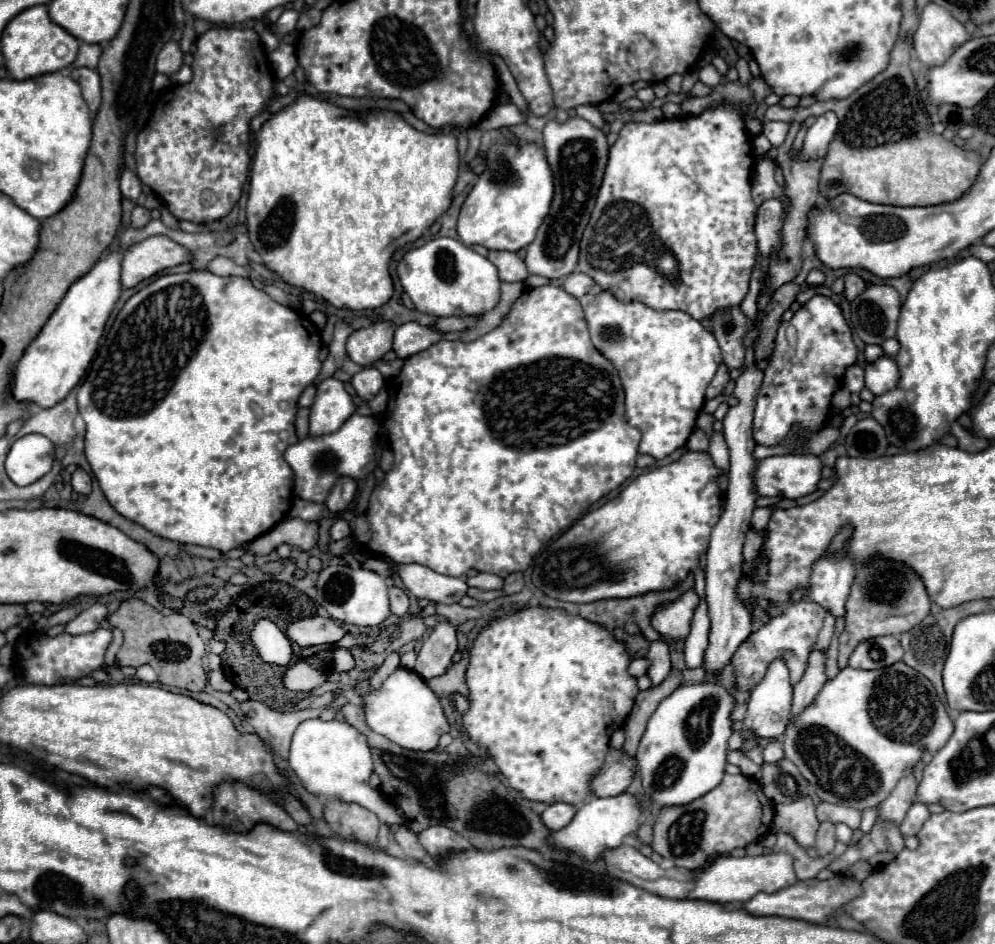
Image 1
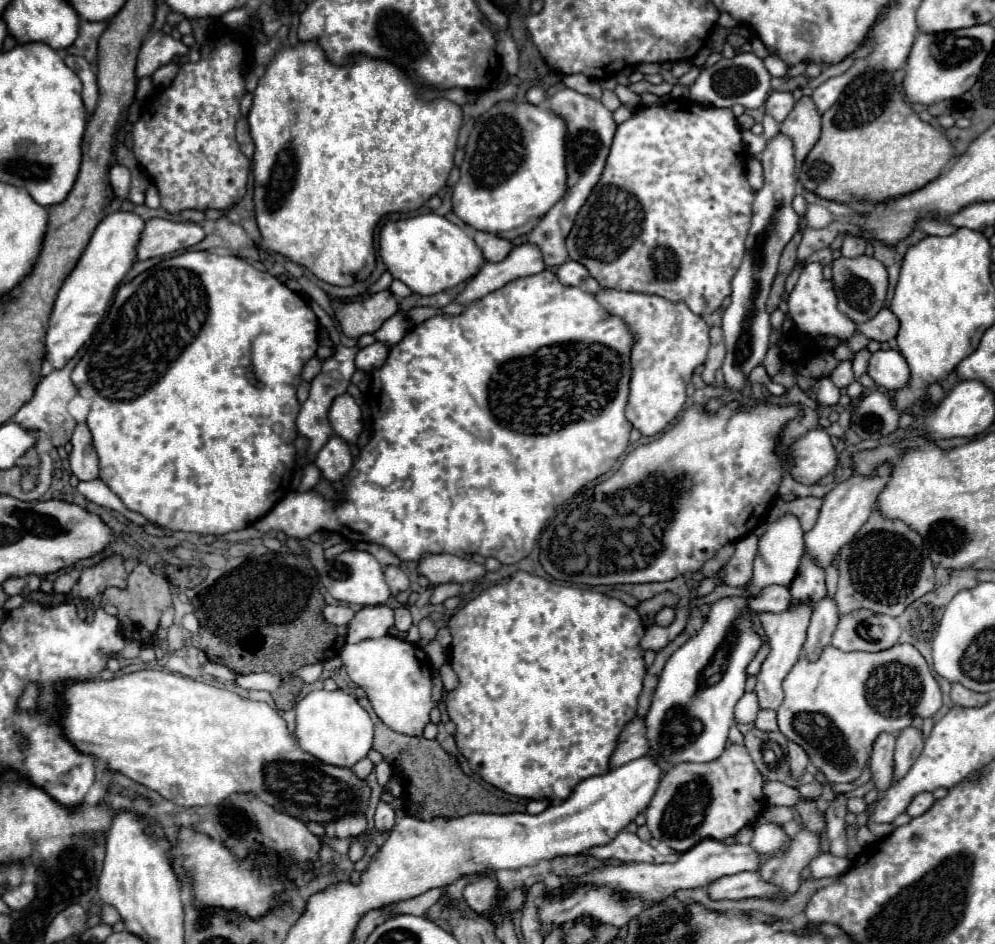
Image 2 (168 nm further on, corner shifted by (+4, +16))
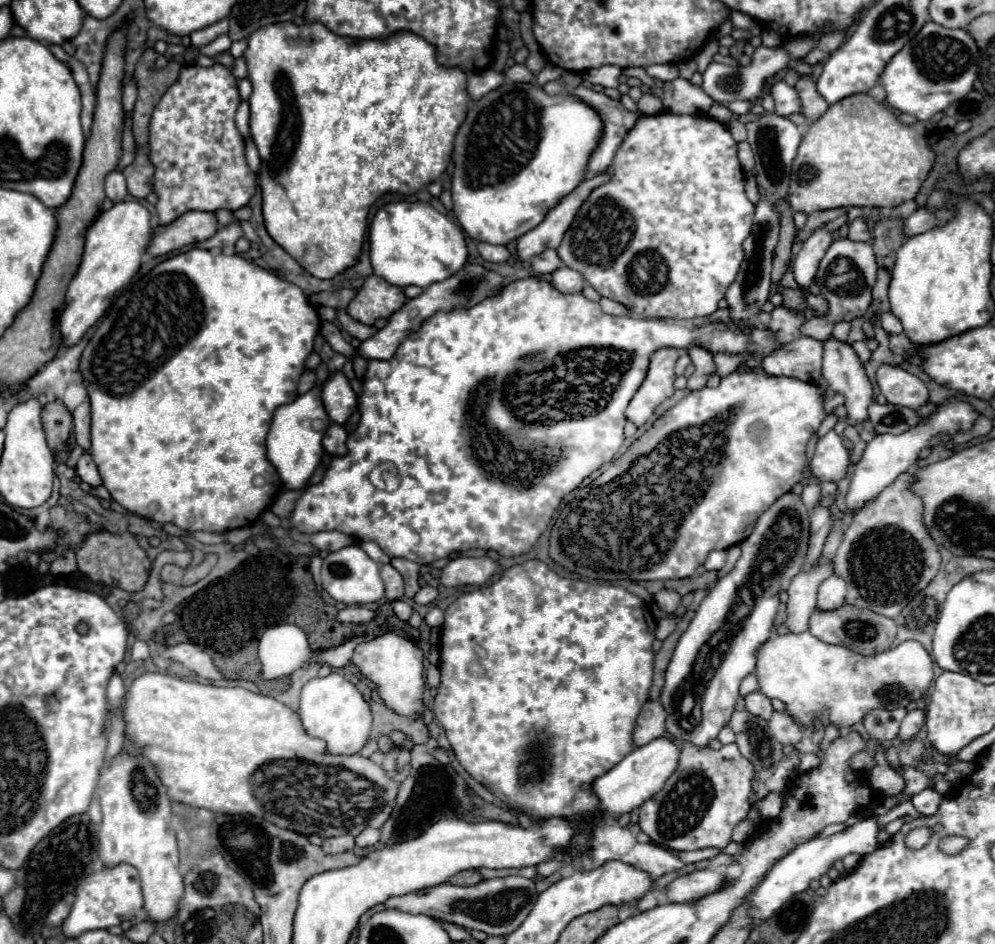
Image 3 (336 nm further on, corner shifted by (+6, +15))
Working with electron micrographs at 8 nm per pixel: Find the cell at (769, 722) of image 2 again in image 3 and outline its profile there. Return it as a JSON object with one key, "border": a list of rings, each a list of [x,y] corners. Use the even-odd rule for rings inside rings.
{"border":[[[751,693],[751,695],[747,695],[747,697],[745,697],[745,707],[747,707],[747,711],[749,711],[751,715],[761,717],[761,719],[765,719],[765,721],[769,721],[771,715],[773,715],[771,701],[769,701],[769,697],[765,697],[763,693]]]}

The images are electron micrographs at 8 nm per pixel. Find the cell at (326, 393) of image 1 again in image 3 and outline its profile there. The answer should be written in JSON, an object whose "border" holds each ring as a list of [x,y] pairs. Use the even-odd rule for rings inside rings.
{"border":[[[315,385],[305,395],[299,395],[293,403],[281,405],[273,415],[273,423],[267,435],[267,459],[277,467],[285,489],[301,489],[311,479],[315,467],[323,457],[321,439],[329,427],[329,417],[321,401],[321,391],[323,385]]]}

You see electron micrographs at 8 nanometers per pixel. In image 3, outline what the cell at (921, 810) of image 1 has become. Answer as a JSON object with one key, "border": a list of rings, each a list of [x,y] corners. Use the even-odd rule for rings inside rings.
{"border":[[[923,789],[921,793],[917,793],[917,795],[911,797],[915,809],[921,815],[933,815],[937,811],[941,799],[943,799],[943,795],[939,795],[935,789]]]}

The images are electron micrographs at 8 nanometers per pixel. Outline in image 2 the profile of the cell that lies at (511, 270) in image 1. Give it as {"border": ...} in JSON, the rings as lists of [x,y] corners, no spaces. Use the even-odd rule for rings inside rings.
{"border":[[[473,232],[473,240],[479,244],[487,262],[501,262],[513,250],[513,244],[509,240],[503,240],[489,232]]]}

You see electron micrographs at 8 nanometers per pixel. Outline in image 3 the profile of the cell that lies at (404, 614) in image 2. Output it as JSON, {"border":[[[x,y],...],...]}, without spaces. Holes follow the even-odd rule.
{"border":[[[393,601],[393,611],[395,611],[395,615],[397,615],[401,621],[409,621],[409,617],[411,617],[411,613],[413,613],[411,605],[405,603],[405,601]]]}

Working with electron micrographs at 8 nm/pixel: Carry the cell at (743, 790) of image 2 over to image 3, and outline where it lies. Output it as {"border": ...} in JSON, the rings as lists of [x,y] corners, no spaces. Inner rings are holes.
{"border":[[[735,743],[721,749],[681,747],[679,765],[665,781],[663,789],[639,807],[639,827],[653,843],[675,849],[695,851],[705,847],[725,849],[731,843],[733,827],[743,821],[751,809],[749,795],[753,783],[753,765],[739,753]]]}

